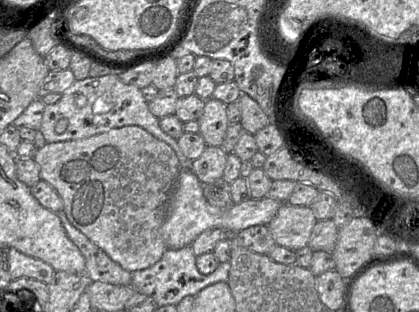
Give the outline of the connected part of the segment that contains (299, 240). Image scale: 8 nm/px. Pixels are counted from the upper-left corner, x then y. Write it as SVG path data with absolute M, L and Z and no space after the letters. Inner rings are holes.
M282 203L267 224L276 245L296 251L308 245L317 219L309 206Z

